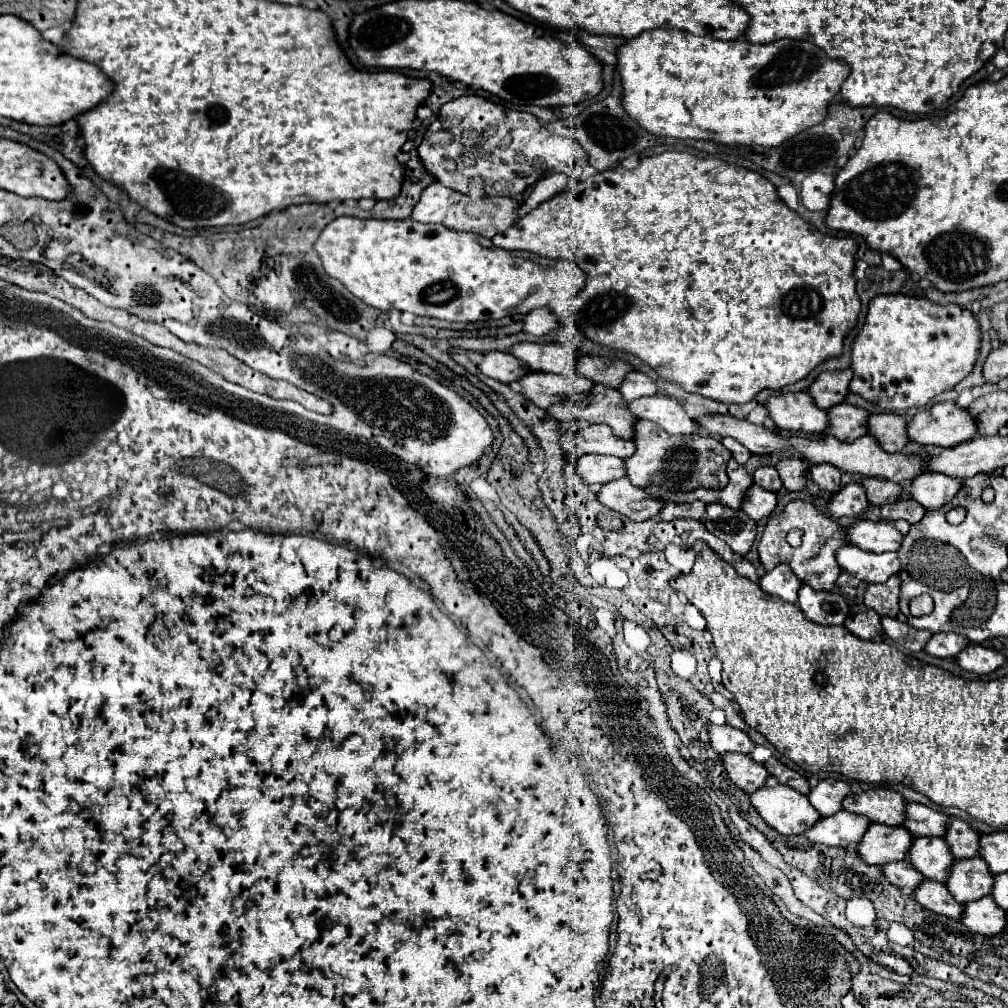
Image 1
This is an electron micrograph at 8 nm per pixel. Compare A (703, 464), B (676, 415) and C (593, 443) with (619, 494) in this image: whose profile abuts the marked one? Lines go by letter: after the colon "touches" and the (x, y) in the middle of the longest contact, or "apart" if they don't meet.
A: touches (634, 485)
B: apart
C: apart

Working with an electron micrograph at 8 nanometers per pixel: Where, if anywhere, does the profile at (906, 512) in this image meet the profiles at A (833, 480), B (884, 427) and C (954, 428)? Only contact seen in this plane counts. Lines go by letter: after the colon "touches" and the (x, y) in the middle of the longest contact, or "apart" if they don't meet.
A: apart
B: apart
C: apart

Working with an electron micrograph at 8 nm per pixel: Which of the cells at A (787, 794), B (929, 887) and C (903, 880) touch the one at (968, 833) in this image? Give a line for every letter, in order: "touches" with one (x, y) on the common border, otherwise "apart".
A: apart
B: apart
C: apart

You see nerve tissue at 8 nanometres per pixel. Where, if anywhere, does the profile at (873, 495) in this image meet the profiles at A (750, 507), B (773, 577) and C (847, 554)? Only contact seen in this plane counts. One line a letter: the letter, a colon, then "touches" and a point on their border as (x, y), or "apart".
A: apart
B: apart
C: apart

